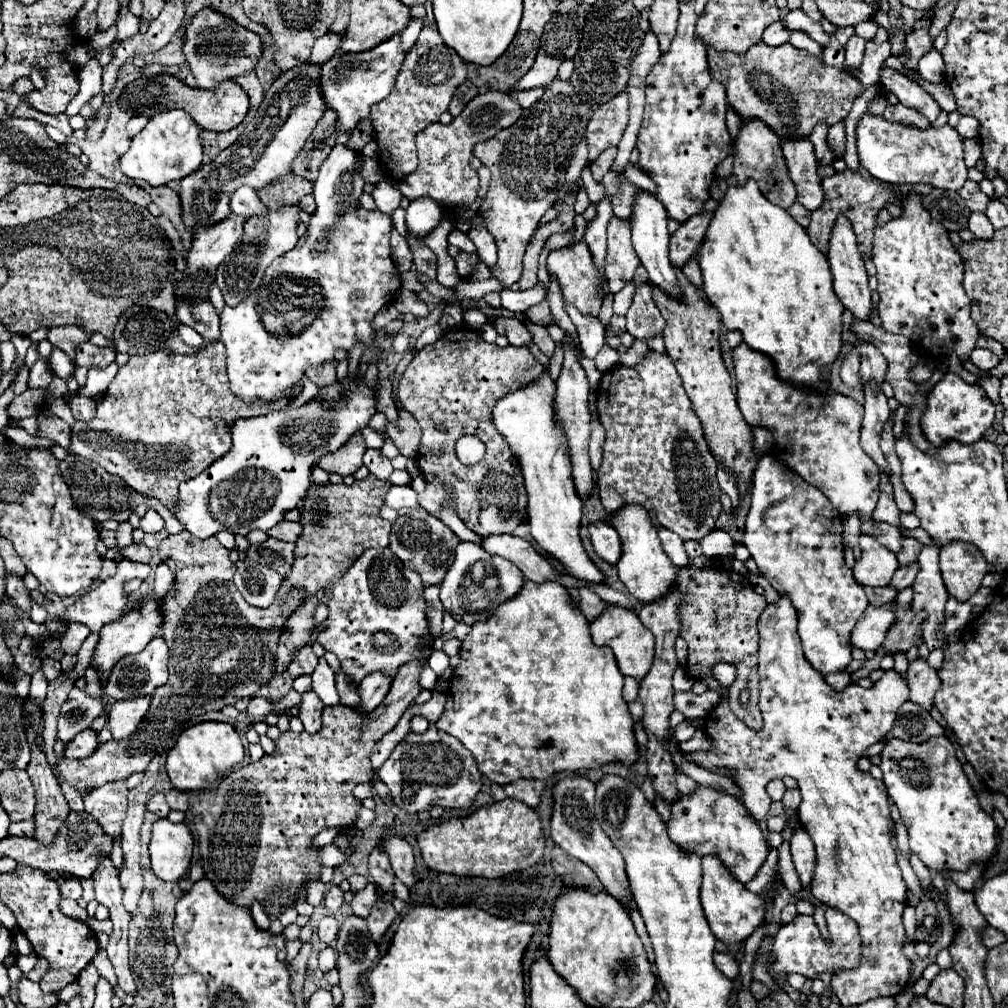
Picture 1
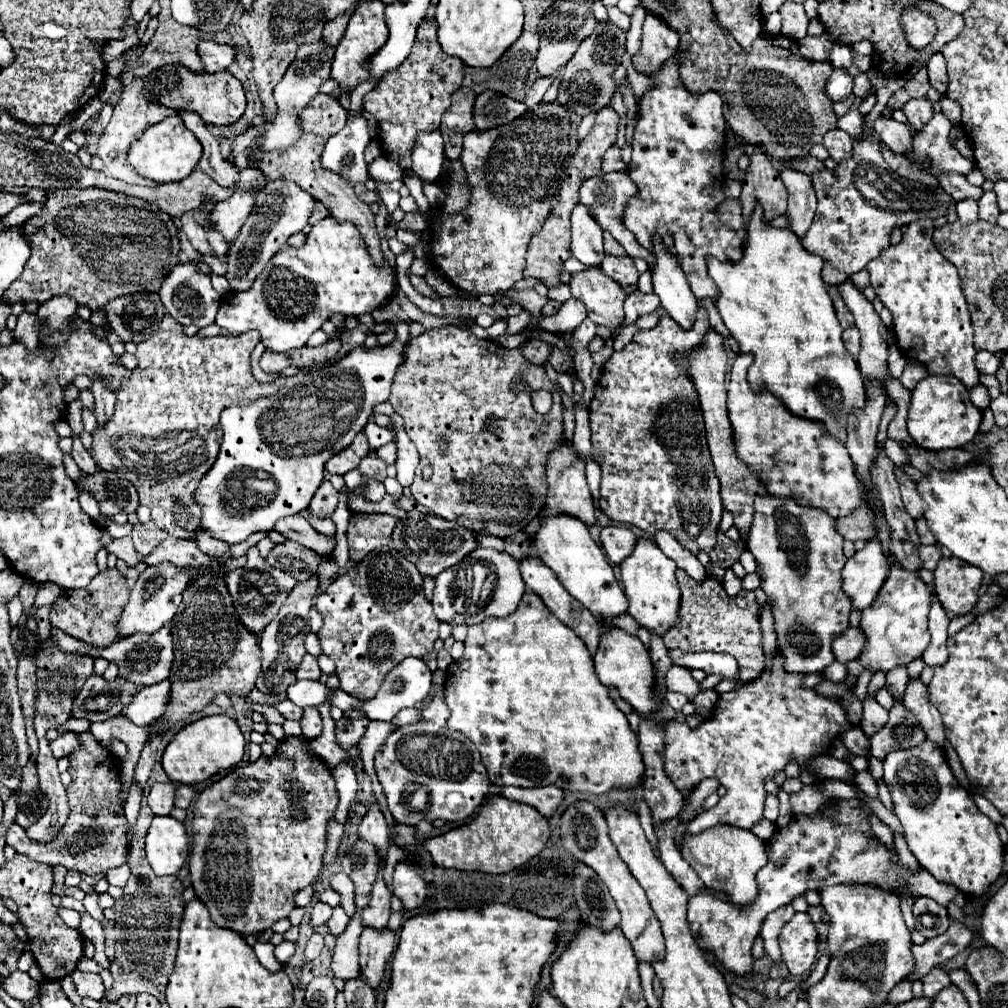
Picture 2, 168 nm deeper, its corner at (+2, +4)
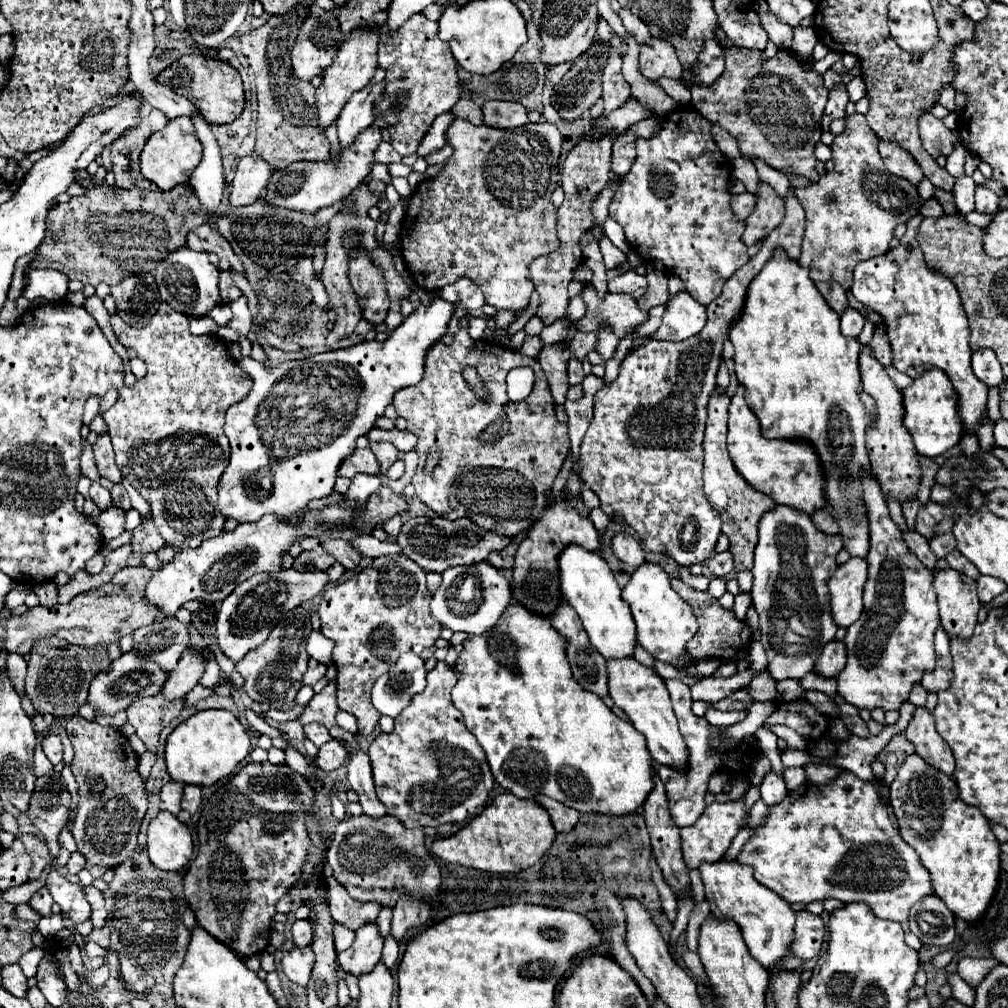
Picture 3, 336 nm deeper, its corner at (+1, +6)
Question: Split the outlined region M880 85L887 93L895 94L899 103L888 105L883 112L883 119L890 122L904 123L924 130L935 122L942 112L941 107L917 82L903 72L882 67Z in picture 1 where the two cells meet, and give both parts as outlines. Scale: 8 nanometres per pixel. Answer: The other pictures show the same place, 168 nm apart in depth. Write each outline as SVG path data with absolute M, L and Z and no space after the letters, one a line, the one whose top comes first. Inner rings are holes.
M882 67L880 71L880 85L884 86L887 93L895 94L903 106L919 111L930 124L935 122L942 109L929 92L903 72L885 67Z
M897 103L895 106L888 105L882 117L890 122L904 123L907 126L914 126L914 128L919 128L920 130L924 130L930 125L927 118L921 115L919 111L903 106L903 103Z

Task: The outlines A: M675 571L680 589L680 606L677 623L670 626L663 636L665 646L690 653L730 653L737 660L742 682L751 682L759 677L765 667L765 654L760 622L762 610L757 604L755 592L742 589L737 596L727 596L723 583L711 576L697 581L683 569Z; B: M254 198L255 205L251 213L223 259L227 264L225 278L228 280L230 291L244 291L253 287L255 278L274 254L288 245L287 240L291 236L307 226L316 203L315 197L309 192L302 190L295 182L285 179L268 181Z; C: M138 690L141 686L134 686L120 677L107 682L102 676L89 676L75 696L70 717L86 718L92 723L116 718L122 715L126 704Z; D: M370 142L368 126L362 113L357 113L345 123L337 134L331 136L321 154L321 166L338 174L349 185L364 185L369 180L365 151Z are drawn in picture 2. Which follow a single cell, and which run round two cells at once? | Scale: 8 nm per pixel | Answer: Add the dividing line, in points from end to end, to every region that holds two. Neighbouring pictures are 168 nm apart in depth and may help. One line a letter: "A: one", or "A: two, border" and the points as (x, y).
A: one
B: one
C: one
D: one

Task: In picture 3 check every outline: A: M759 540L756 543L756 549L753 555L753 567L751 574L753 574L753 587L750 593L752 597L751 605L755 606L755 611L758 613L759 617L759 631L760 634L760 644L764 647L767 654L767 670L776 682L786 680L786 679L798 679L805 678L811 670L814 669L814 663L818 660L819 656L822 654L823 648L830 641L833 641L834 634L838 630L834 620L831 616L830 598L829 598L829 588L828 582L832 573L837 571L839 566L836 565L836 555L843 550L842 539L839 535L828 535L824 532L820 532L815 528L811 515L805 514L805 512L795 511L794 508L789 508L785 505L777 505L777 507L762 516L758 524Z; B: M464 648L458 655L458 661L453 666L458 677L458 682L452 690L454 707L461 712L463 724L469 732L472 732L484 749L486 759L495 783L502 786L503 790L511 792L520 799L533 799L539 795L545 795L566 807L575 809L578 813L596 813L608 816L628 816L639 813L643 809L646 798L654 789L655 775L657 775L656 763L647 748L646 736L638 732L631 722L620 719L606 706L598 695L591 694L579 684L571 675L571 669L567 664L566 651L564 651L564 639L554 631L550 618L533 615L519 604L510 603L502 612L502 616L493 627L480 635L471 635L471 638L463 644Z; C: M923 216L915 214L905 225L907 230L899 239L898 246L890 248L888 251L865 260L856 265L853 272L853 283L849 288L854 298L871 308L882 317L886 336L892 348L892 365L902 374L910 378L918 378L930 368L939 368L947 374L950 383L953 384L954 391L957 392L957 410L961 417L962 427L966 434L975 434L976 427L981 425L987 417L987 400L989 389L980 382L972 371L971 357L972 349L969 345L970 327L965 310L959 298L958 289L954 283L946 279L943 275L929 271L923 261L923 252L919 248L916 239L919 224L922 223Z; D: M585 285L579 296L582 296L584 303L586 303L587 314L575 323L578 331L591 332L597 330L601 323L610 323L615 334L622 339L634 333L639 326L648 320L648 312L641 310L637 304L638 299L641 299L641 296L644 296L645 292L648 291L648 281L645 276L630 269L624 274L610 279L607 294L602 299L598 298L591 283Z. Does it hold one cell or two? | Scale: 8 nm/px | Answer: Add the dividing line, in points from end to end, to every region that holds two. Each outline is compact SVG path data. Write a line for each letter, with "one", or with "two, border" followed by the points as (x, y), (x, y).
A: one
B: one
C: one
D: two, border (608, 291), (624, 292), (631, 295), (636, 301)

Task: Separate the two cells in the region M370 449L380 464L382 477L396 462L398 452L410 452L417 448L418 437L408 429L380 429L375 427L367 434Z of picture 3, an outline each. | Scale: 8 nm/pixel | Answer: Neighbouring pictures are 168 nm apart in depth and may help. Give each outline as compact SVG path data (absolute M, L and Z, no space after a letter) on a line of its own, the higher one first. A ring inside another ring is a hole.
M375 427L367 434L369 441L374 442L388 442L394 444L396 449L400 452L410 452L417 448L418 437L414 433L409 432L408 429L380 429Z
M369 441L369 445L380 464L380 473L382 477L384 477L390 466L396 462L396 457L399 451L394 444L388 442Z

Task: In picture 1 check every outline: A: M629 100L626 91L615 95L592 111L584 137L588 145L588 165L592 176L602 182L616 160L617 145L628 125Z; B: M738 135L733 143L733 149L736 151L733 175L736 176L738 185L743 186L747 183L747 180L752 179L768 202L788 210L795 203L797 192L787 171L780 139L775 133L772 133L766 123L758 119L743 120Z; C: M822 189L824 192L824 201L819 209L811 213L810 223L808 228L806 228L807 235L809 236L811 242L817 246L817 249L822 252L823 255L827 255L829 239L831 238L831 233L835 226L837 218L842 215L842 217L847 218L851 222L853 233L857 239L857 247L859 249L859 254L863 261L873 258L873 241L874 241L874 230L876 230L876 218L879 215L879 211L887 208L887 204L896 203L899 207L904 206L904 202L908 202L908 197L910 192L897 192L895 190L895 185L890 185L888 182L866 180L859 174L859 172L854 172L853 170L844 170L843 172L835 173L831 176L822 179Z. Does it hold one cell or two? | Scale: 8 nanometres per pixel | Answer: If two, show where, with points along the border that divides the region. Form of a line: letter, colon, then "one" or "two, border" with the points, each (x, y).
A: two, border (616, 147), (610, 145), (593, 161), (588, 163)
B: one
C: one

